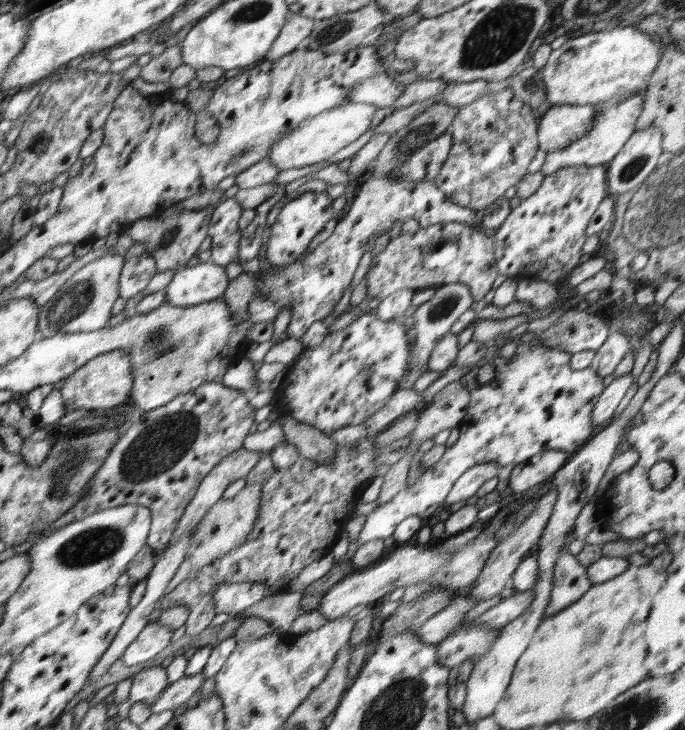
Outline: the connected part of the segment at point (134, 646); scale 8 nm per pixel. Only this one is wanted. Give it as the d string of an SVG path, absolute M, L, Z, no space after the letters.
M158 622L147 625L123 652L120 663L124 666L134 666L150 660L170 644L172 635L172 629Z

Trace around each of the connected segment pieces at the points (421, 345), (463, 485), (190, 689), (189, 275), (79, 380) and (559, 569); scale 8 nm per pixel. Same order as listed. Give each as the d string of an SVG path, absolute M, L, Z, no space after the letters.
M456 282L449 283L436 289L435 293L424 304L411 310L410 314L414 319L414 332L415 333L415 347L412 352L413 356L410 359L408 371L405 373L404 378L401 379L400 388L409 389L413 388L414 382L420 378L427 370L427 362L430 358L430 353L434 346L439 343L439 340L445 335L450 333L450 328L454 321L472 306L474 302L472 293L468 286Z
M494 461L478 463L476 467L469 468L465 475L453 485L452 491L446 498L445 507L476 495L486 481L497 477L500 470L499 464Z
M196 673L186 675L179 678L176 682L169 683L162 696L151 705L151 712L174 711L182 704L186 704L201 689L205 679L204 673Z
M210 260L206 262L193 261L186 267L175 271L171 282L165 287L165 302L179 307L189 307L195 304L208 303L218 299L224 294L228 284L228 276L224 272L224 266L214 264Z
M118 349L101 354L85 364L65 380L61 391L66 401L67 410L84 408L90 411L105 411L109 408L116 408L116 406L130 404L132 381L130 357L127 352Z
M566 548L560 552L554 565L553 587L542 621L554 617L560 610L574 604L589 588L592 588L586 569L587 567L580 565Z

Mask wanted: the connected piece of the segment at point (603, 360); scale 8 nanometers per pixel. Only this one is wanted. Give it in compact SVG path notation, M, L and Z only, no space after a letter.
M613 329L609 332L608 338L602 343L602 346L595 350L589 367L595 369L602 378L610 376L629 350L628 339L619 332L619 329Z

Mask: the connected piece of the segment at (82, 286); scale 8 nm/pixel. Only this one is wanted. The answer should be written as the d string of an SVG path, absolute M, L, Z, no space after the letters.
M110 254L79 270L60 292L42 307L38 340L58 333L92 332L108 326L109 320L114 316L114 304L121 297L121 276L125 259L126 257L119 254Z

